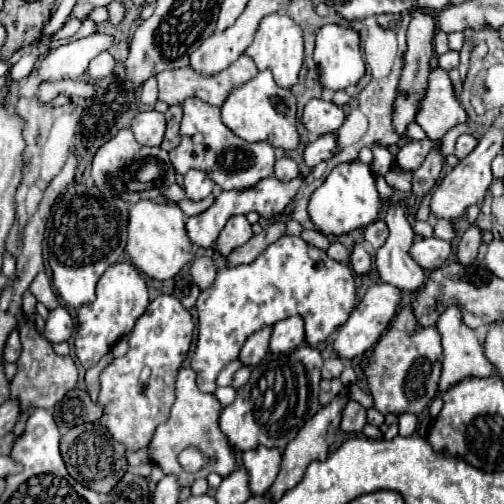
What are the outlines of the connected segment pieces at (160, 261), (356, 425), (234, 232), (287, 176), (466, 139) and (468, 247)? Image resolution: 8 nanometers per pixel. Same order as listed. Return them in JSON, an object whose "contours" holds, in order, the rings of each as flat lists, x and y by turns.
{"contours":[[[140,199,134,203,128,217,126,253,144,275,158,281,172,279,186,263,194,259,192,243,186,235,186,215,182,209,176,203,156,203,150,199]],[[348,401,342,411,340,429,344,433,358,433,358,431,362,431,364,425,366,425,366,409,356,401]],[[236,215,226,223,220,237,216,239,216,249,222,255,230,255,234,249,248,243,252,235,254,233,252,233,252,225,248,223,248,219,244,215]],[[278,157,276,159,276,165,274,165,274,175,280,181,290,181,290,179,298,177,300,171,298,171,296,161,292,161,290,157]],[[462,133,458,139,456,139,456,147,454,147,454,155,458,159,464,159,464,155,468,155,472,151,472,147,476,147,478,139,474,135,468,135,468,133]],[[470,225,464,231,464,235,460,239,460,245,458,245,458,253,456,253,456,257,458,257,460,263,464,263,464,265,474,263,474,259,478,255,478,249,482,245,482,233,484,231,480,227,476,227,476,225]]]}

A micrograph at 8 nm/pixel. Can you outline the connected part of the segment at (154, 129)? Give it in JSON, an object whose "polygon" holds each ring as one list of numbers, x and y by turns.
{"polygon":[[142,111,132,119,132,133,140,145,160,145,164,137,166,121,158,111]]}

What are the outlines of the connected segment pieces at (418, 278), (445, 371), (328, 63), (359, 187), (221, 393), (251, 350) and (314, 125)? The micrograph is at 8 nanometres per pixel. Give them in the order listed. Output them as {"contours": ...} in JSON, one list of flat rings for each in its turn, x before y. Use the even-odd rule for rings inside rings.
{"contours":[[[390,203,384,221,390,229,390,235,376,251,378,275,384,283,390,283,400,291,416,293,424,285,424,269,408,255,414,231,404,215,402,203]],[[448,307,446,311,440,313,436,319,436,331,442,337,442,349,444,349,444,359,442,359,442,377,440,377,440,391,446,391,454,383,466,379,466,377,492,377,498,375,494,365,486,359,482,345,476,339,476,333,464,325,462,313,458,307]],[[324,25,316,33,314,63,320,71,320,85,332,91,356,85,364,77,364,59,360,53,360,35,354,29,340,25]],[[360,161,336,165,326,177,326,181,312,193,308,203,308,213,314,225,328,237,330,235,338,237,352,229,366,227,368,223,376,221,378,211,380,211,380,195,376,191,374,173,370,165,364,165]],[[218,387,214,395,216,395,216,399,220,401,220,405,226,407,226,405,232,403,232,399,236,397,236,391,234,391,234,387]],[[264,327,260,331,256,331,254,335,248,337,248,341,244,343,238,359,246,365,246,367,254,367,256,363,262,361,262,357,268,353,268,339,270,339,272,327]],[[312,99,306,103,304,113,302,113,302,123,308,129,312,137,320,137,326,133,336,133,338,127,344,123,346,115,342,107,322,101,322,99]]]}

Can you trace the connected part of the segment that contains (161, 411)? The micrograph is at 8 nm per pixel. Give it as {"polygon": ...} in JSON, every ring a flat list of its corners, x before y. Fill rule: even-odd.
{"polygon":[[160,295,148,305,146,313,136,321,136,325,130,333,130,351,120,359,114,359,112,365,108,365,102,371,102,375,100,375,102,389,100,389,98,405,104,409,104,415,100,417,100,423,108,429,112,439,116,439,118,443,124,443,126,451,136,451,136,449,148,447,156,427,160,423,168,421,170,407,176,399,176,387,174,387,176,373,190,351,192,339,194,339,192,315,182,307,182,303,176,297]]}

